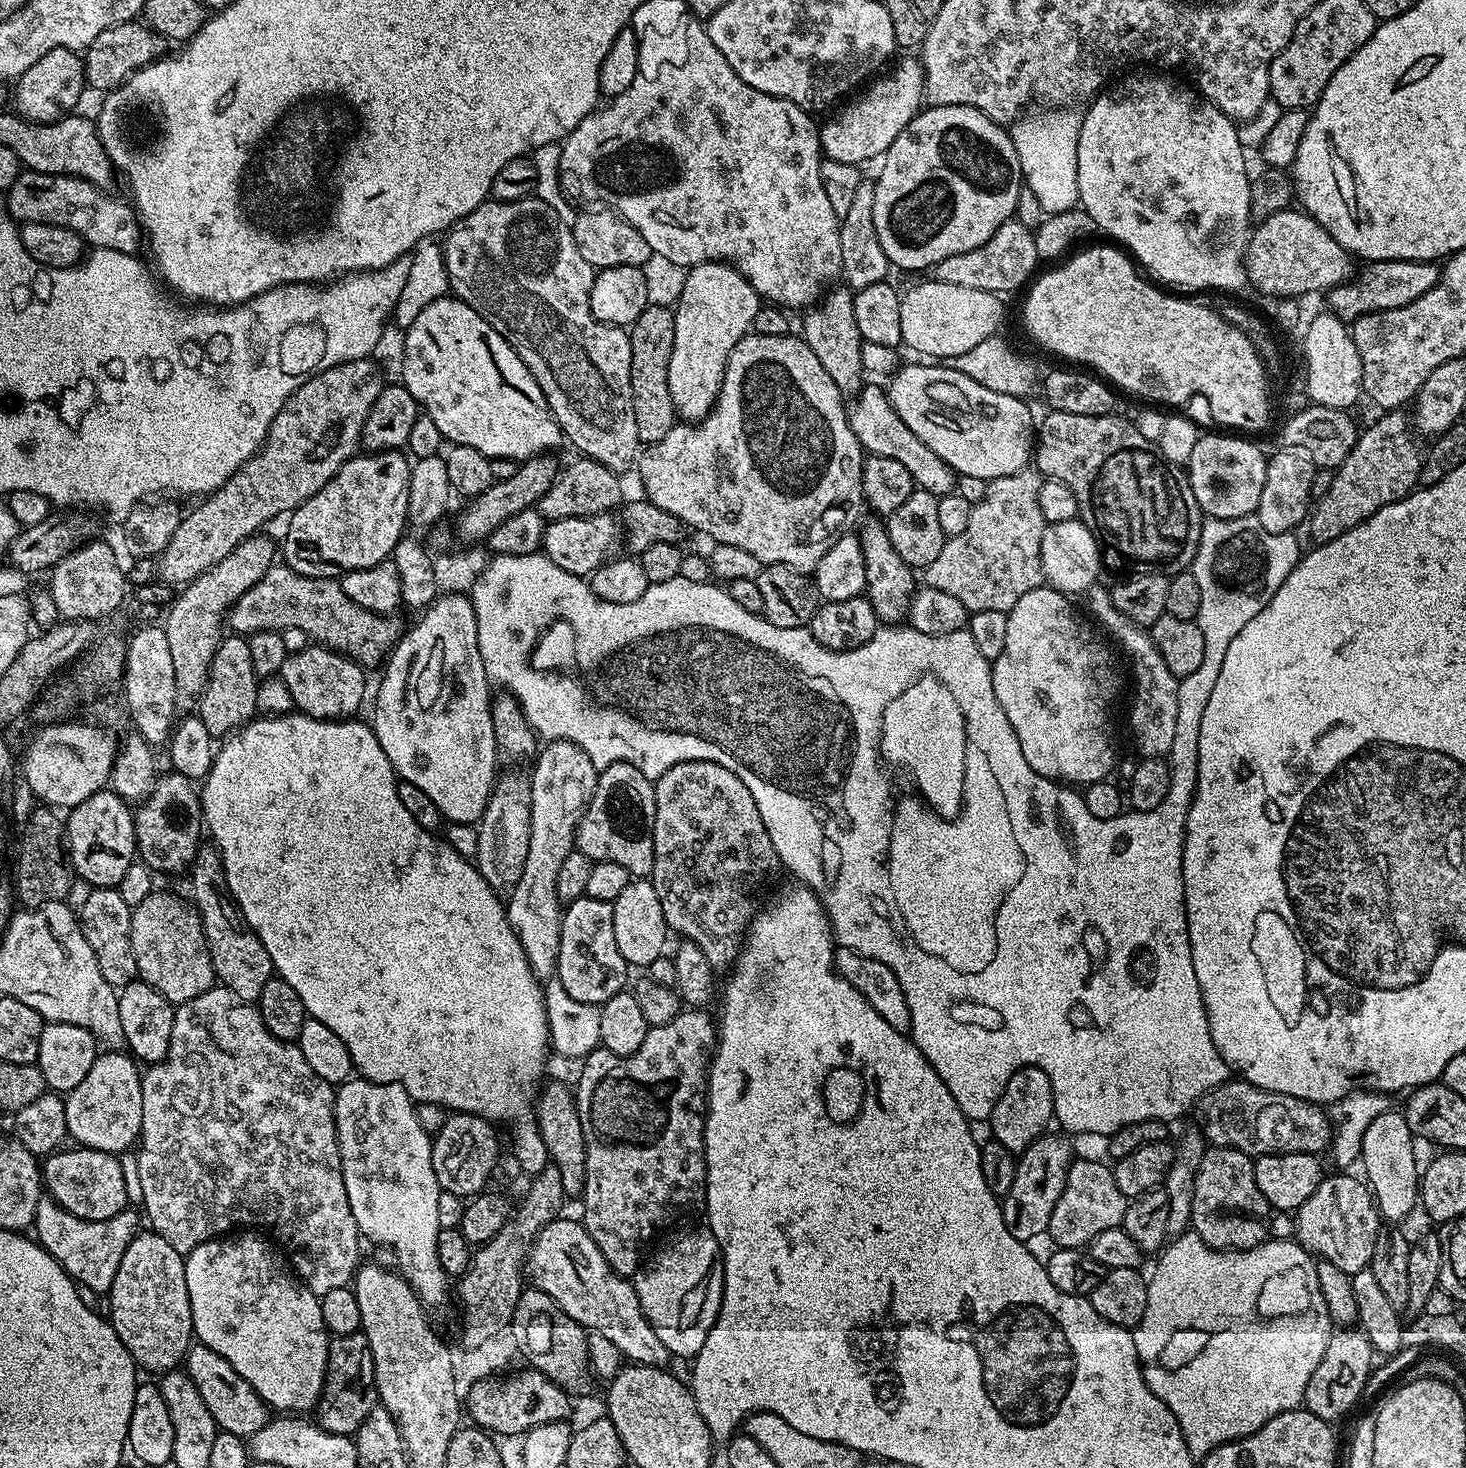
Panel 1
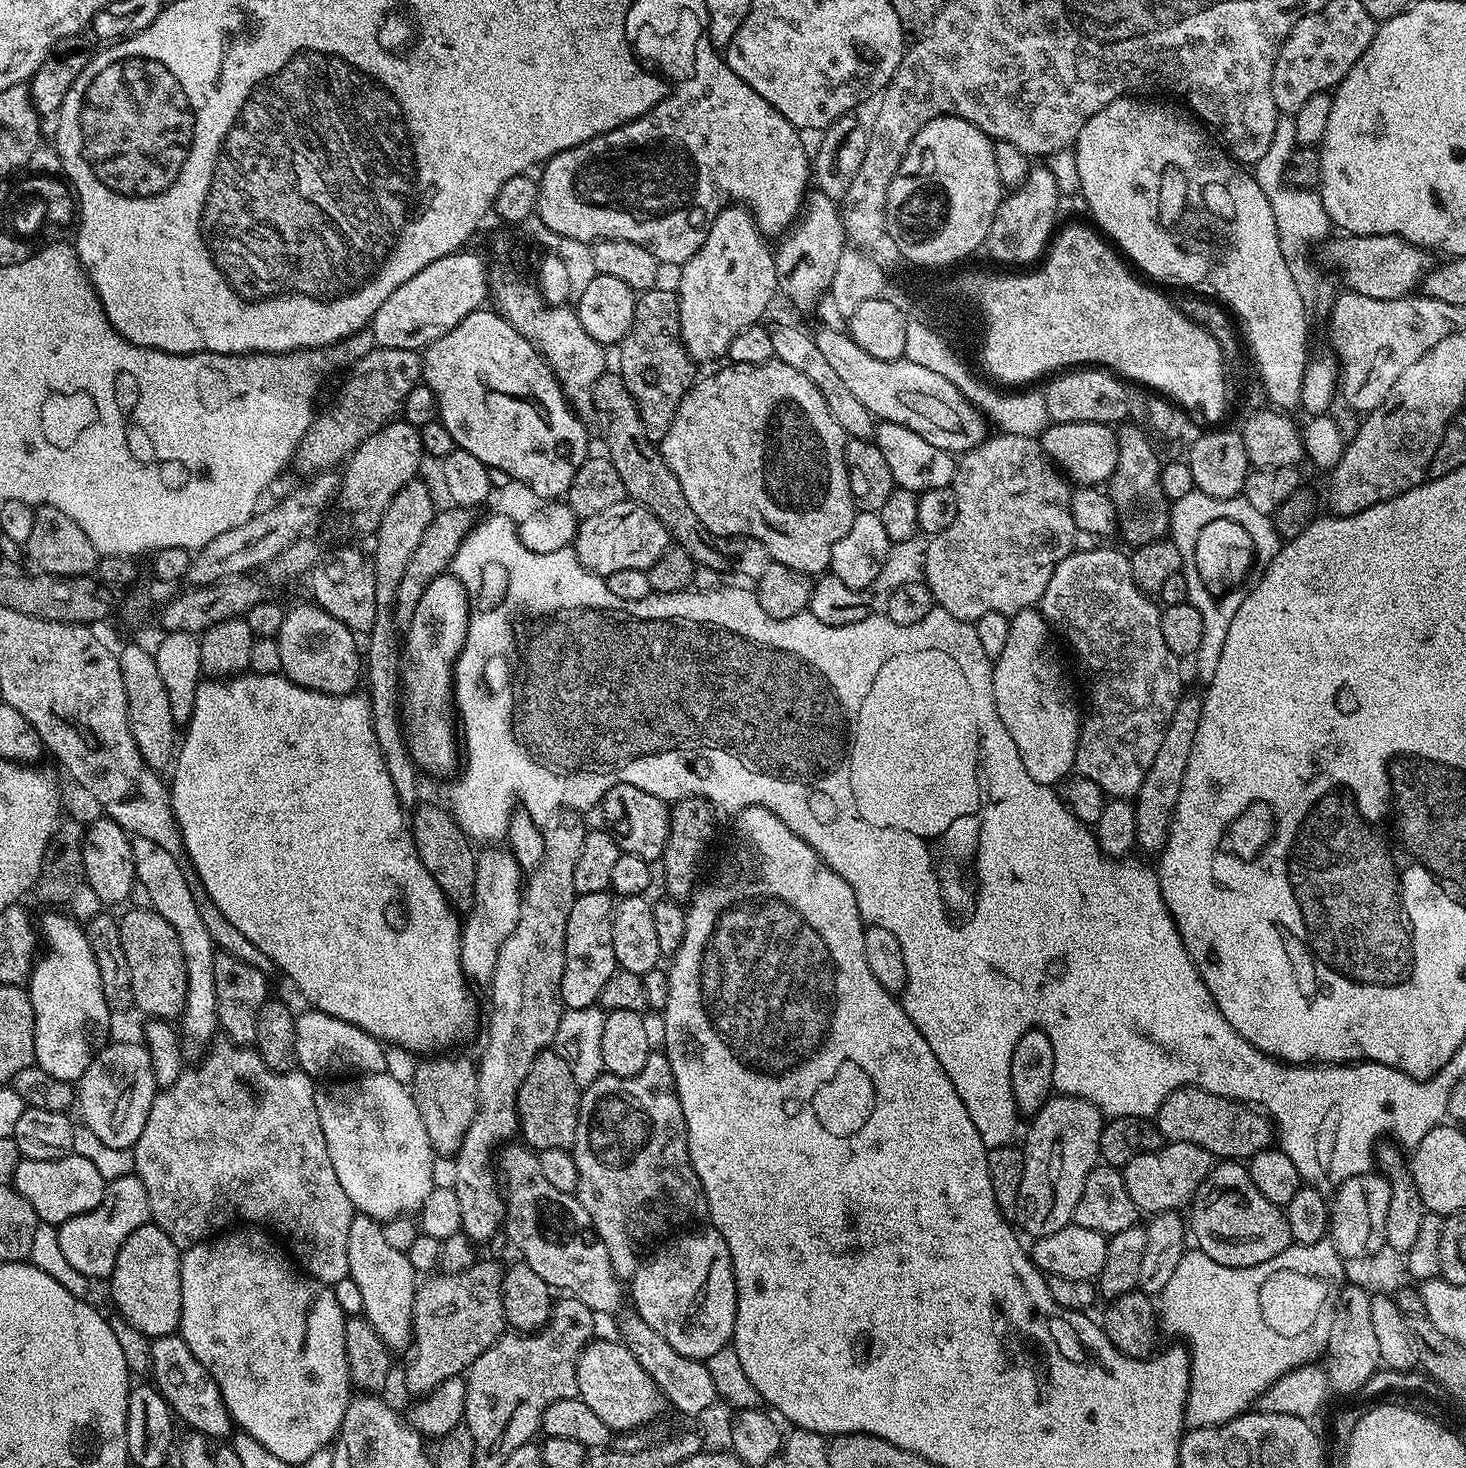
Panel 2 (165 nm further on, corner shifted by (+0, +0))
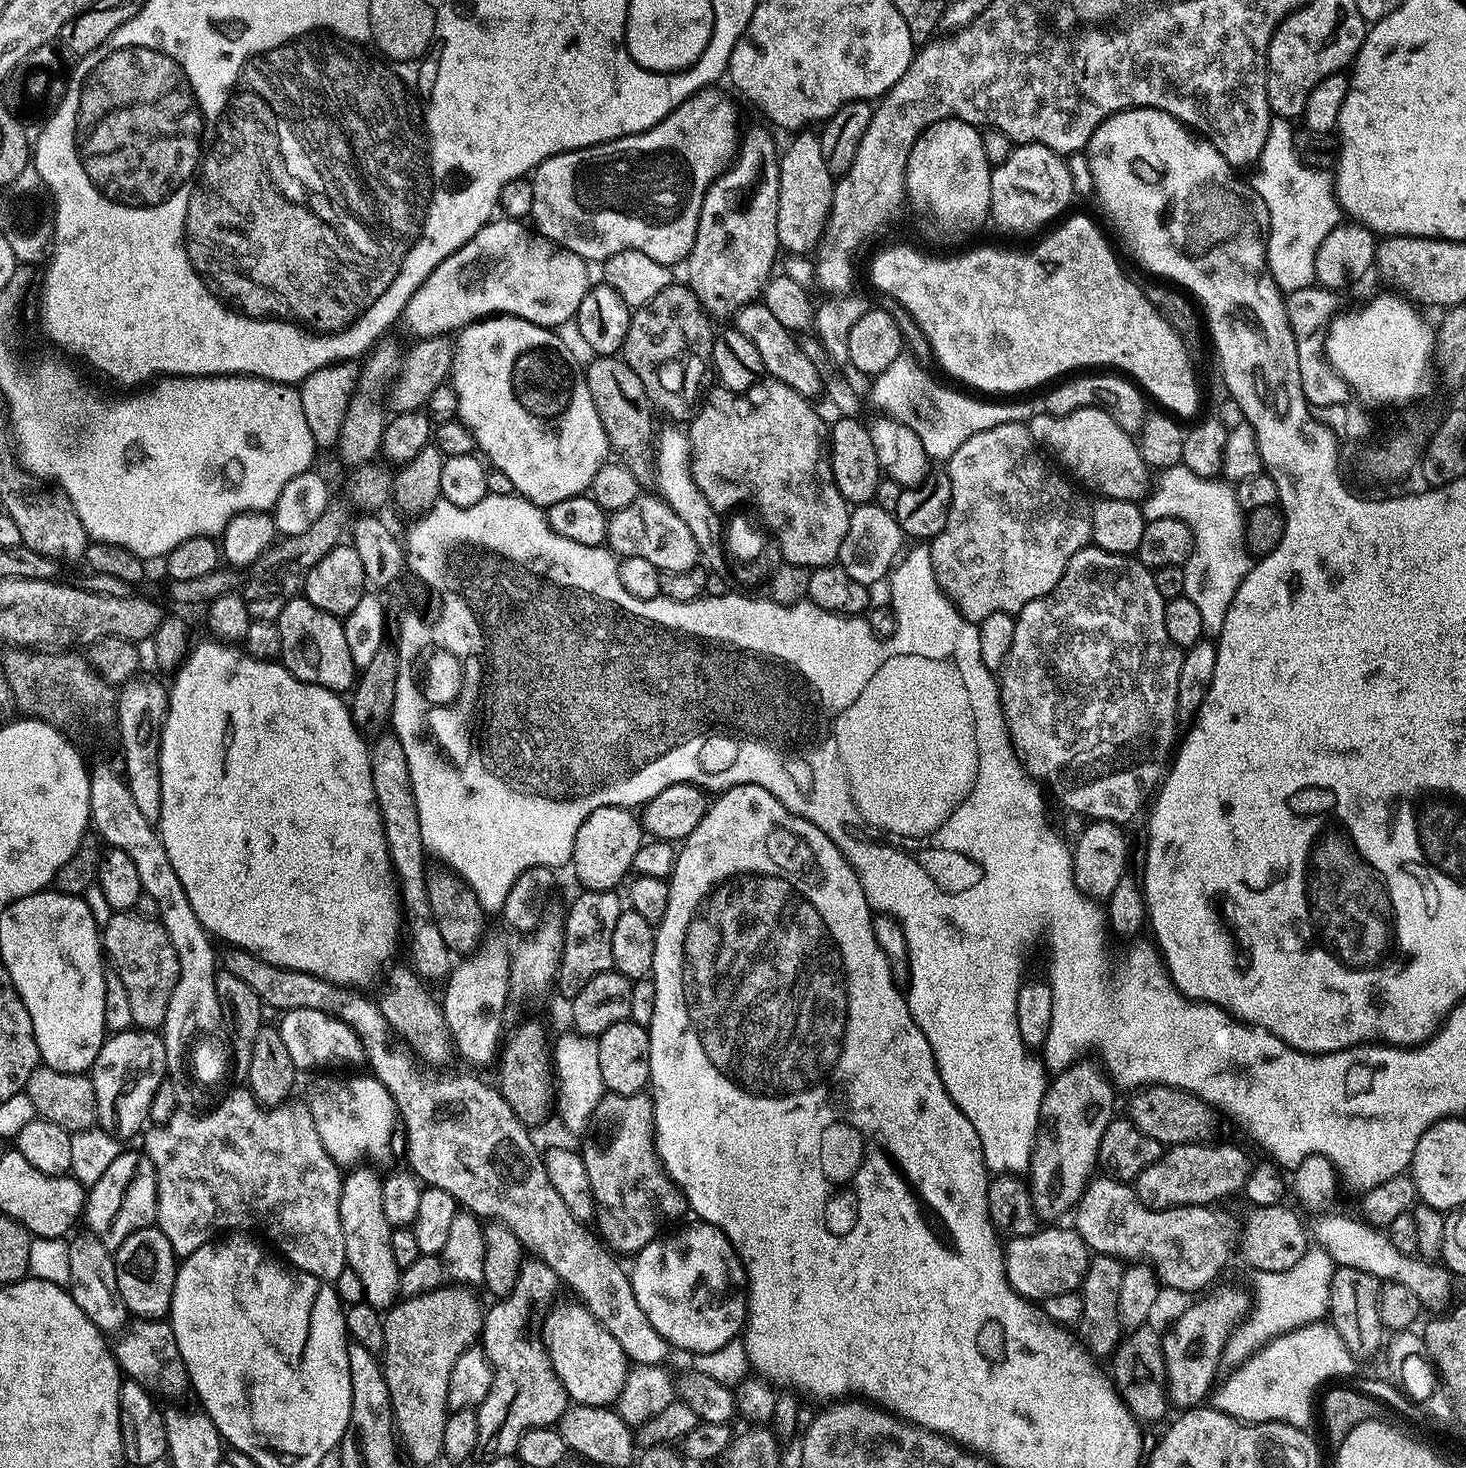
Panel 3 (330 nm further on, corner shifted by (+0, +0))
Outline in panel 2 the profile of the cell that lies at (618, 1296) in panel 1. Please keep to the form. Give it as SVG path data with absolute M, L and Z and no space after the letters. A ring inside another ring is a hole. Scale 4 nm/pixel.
M629 1314L621 1322L618 1336L634 1354L634 1358L638 1358L642 1370L646 1370L646 1374L650 1374L661 1397L667 1403L669 1400L682 1415L696 1418L702 1414L702 1410L718 1399L714 1378L710 1378L707 1363L703 1360L691 1360L678 1354L678 1350L674 1350L674 1346L670 1346L670 1342L666 1342L666 1338L662 1338L662 1334L658 1334L658 1330L654 1330L654 1326L650 1326L642 1317Z

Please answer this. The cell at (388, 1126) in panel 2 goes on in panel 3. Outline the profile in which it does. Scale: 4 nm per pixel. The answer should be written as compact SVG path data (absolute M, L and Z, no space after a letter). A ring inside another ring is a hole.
M320 1074L316 1081L308 1088L308 1101L306 1107L312 1115L314 1126L318 1130L318 1138L322 1138L322 1146L326 1154L334 1163L341 1166L352 1166L363 1152L368 1152L371 1148L388 1148L392 1144L392 1131L398 1128L398 1113L396 1103L382 1086L382 1082L371 1074L365 1076L328 1076L332 1074Z

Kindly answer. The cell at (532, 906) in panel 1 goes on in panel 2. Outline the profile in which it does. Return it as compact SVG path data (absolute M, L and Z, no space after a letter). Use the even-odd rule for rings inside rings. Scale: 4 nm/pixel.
M557 815L543 829L542 862L538 862L523 885L518 926L502 942L490 981L492 1009L488 1012L488 1041L476 1064L478 1110L454 1157L461 1231L476 1244L488 1241L503 1223L504 1197L494 1171L494 1153L519 1133L518 1090L522 1078L526 1078L534 1058L555 1045L558 1022L566 1011L560 993L562 966L566 966L566 922L578 895L574 890L574 866L578 866L578 858L584 852L586 835L586 827L576 816L579 815Z

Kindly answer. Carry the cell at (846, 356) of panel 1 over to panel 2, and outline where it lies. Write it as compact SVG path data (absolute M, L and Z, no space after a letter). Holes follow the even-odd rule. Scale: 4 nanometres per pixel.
M809 191L796 223L779 237L777 244L780 244L774 248L777 289L788 295L798 311L808 312L819 302L820 295L831 289L834 270L838 270L838 261L850 244L837 201L826 198L822 191Z

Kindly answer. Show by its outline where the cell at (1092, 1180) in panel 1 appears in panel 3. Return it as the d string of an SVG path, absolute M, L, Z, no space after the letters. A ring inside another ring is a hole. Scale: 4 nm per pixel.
M1097 1175L1089 1180L1074 1209L1076 1233L1093 1253L1112 1256L1121 1262L1139 1262L1148 1265L1163 1287L1174 1287L1191 1294L1200 1294L1213 1283L1212 1279L1228 1264L1228 1259L1238 1252L1242 1239L1242 1224L1220 1206L1191 1204L1188 1208L1148 1208L1136 1196L1135 1187L1111 1176Z

